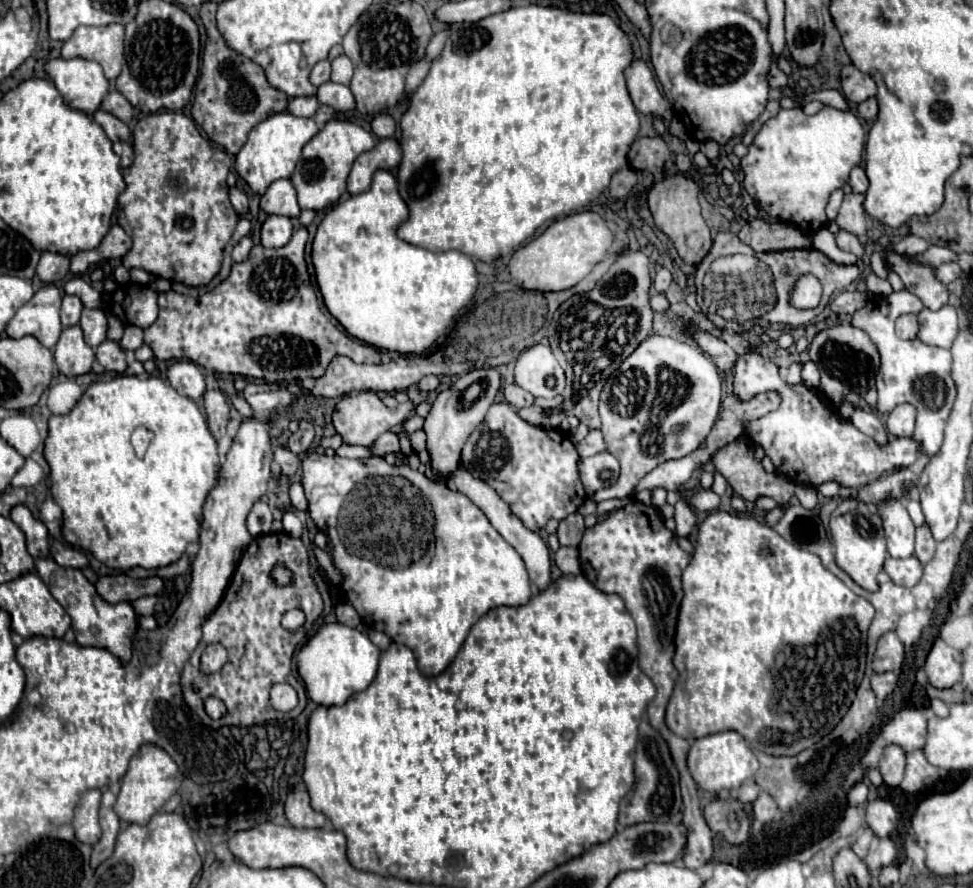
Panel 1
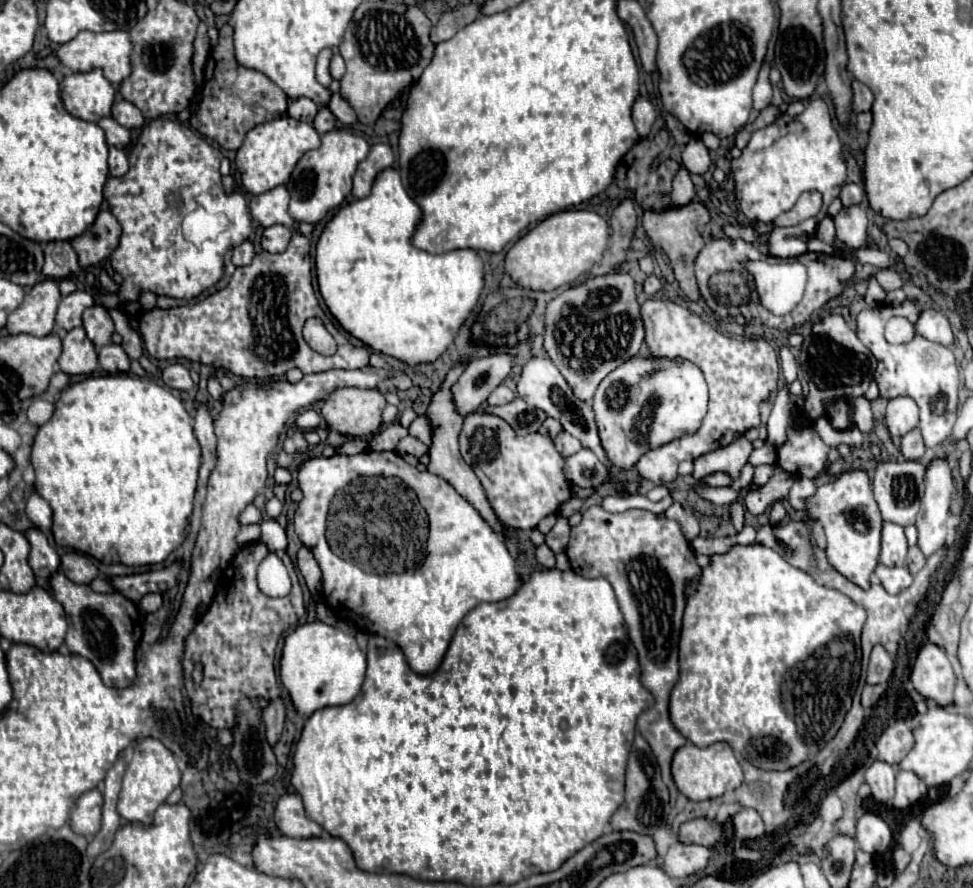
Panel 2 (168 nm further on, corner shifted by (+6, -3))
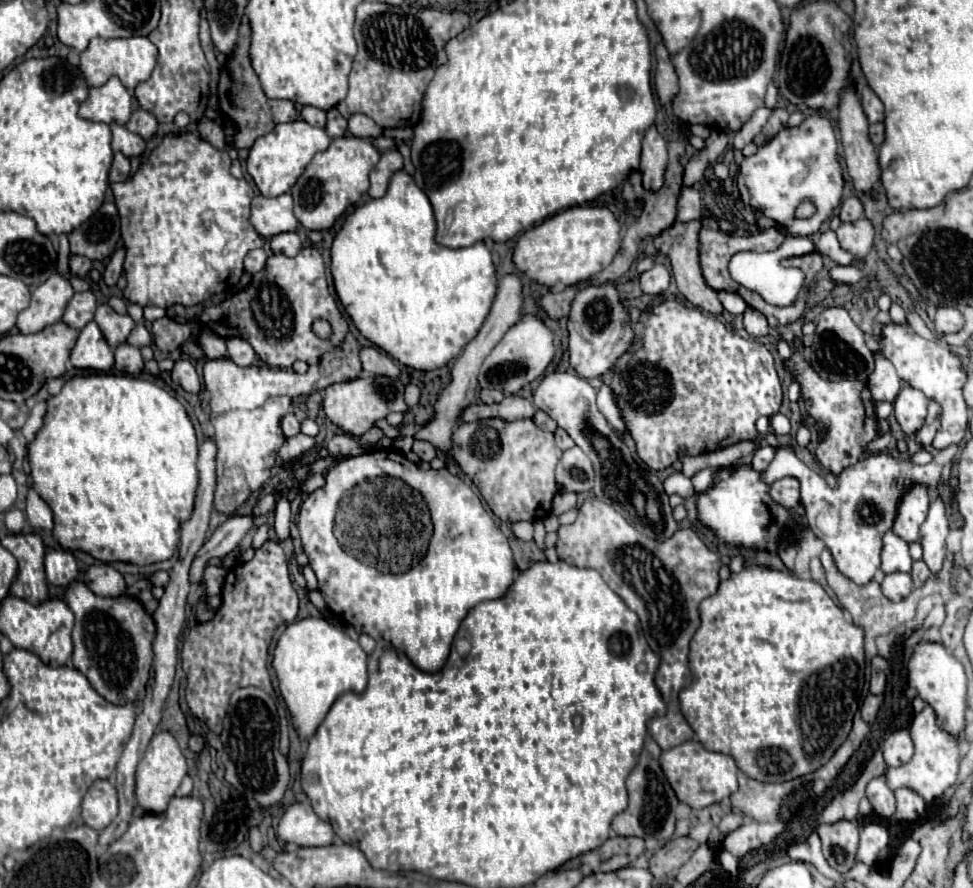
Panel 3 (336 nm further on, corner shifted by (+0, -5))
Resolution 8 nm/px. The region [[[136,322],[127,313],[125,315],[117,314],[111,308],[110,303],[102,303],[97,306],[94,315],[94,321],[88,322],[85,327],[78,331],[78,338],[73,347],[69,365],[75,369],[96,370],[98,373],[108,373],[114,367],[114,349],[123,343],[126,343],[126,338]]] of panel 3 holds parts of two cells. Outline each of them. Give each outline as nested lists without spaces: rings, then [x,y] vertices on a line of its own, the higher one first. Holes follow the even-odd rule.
[[[102,303],[97,306],[94,321],[99,325],[99,329],[111,349],[126,343],[126,338],[136,325],[136,322],[127,313],[125,315],[117,314],[111,308],[110,303]]]
[[[95,321],[88,322],[81,331],[78,331],[78,338],[68,364],[75,369],[96,370],[98,373],[113,370],[114,349],[108,346]]]

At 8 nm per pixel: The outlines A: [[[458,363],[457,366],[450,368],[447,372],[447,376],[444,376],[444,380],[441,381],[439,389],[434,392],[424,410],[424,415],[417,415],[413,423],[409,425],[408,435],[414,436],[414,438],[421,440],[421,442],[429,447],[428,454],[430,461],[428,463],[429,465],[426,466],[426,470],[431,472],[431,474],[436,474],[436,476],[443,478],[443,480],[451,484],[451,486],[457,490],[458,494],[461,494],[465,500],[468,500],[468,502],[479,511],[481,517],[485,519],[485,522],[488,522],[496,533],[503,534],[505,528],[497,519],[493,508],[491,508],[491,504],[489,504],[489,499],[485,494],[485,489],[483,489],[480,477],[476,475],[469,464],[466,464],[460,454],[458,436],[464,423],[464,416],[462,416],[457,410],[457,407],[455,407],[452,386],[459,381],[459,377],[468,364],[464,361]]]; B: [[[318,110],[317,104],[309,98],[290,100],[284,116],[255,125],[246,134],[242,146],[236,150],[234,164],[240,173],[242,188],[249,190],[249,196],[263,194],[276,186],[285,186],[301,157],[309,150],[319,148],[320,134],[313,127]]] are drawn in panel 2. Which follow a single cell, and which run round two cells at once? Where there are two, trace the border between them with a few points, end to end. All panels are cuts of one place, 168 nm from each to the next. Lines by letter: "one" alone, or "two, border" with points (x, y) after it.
A: two, border (424, 414), (430, 428), (430, 443), (428, 446)
B: two, border (285, 114), (299, 119), (312, 125)

